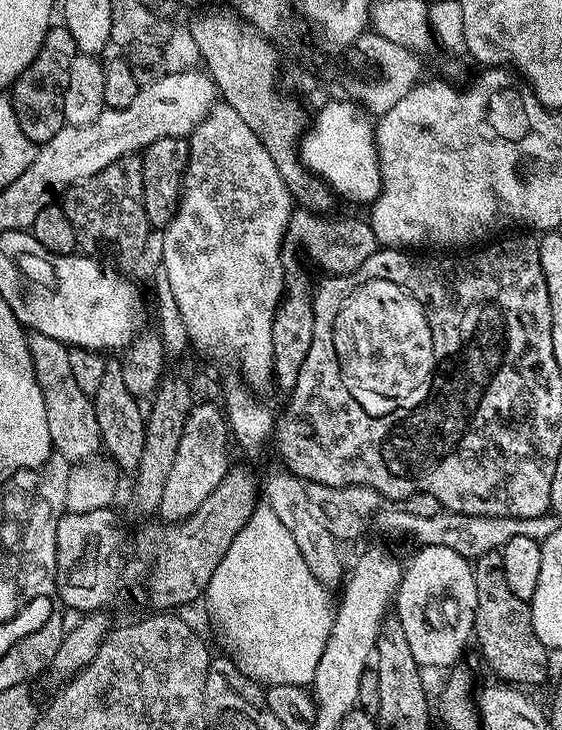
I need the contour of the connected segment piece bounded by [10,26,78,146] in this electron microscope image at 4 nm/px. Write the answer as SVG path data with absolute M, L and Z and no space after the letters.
M63 26L49 28L42 42L42 50L22 70L10 89L10 99L14 106L14 114L18 114L20 134L25 136L30 144L42 145L50 142L58 130L64 128L64 87L68 81L68 67L77 56L76 43L70 38L70 30Z

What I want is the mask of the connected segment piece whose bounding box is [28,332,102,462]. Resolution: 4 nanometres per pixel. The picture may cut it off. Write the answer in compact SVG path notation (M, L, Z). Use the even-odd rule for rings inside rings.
M32 332L28 336L28 349L34 362L34 378L38 378L42 390L42 402L46 402L46 426L50 426L54 452L69 462L91 461L102 446L98 421L92 405L93 397L87 396L74 379L69 345Z

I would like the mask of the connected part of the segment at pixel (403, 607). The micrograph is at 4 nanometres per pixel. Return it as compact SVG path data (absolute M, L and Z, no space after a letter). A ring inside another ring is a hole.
M423 546L419 551L420 553L418 553L412 561L407 561L404 569L404 576L400 579L400 588L397 590L394 599L394 614L402 622L402 630L406 634L406 642L410 642L410 654L414 654L414 658L421 669L444 668L443 670L448 670L455 665L452 663L463 654L464 647L467 646L468 640L470 644L470 641L474 636L474 593L472 590L473 565L462 554L454 554L454 550L450 550L450 546Z

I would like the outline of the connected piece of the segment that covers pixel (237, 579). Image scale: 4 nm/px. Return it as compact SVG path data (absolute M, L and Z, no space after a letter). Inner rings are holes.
M260 506L218 562L208 583L206 601L208 612L225 646L229 648L227 651L238 661L238 667L245 676L264 686L308 686L314 678L314 670L318 670L318 658L322 658L326 638L332 629L334 604L328 601L328 592L329 589L320 584L307 568L286 526L278 522L277 515L270 508Z

